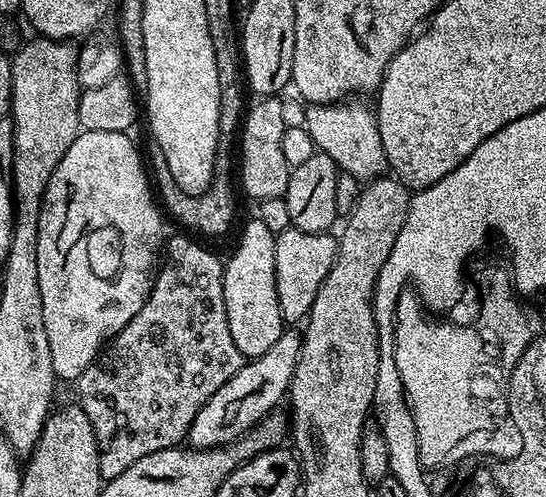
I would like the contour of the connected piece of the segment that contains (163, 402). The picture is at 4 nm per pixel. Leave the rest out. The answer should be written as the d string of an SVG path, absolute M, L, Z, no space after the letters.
M192 236L184 237L188 238L169 237L167 239L162 250L162 261L156 271L156 280L152 283L152 291L146 304L142 304L138 316L134 316L134 320L130 320L130 324L126 324L126 328L122 328L115 338L101 349L100 355L90 363L86 372L82 372L82 376L78 379L78 386L80 386L78 404L86 412L96 437L101 479L107 480L114 476L122 476L122 472L126 472L126 468L130 468L130 464L138 464L138 460L142 460L142 456L150 456L150 452L179 447L187 439L190 424L194 424L194 416L198 416L202 404L206 404L206 400L210 400L210 396L214 396L214 392L218 392L218 388L222 388L222 384L226 384L226 380L230 380L230 376L234 376L234 372L238 372L238 368L242 368L245 364L245 356L242 352L238 352L238 348L234 344L234 336L230 336L230 324L226 320L224 262L214 251L207 250L200 243L203 241Z

